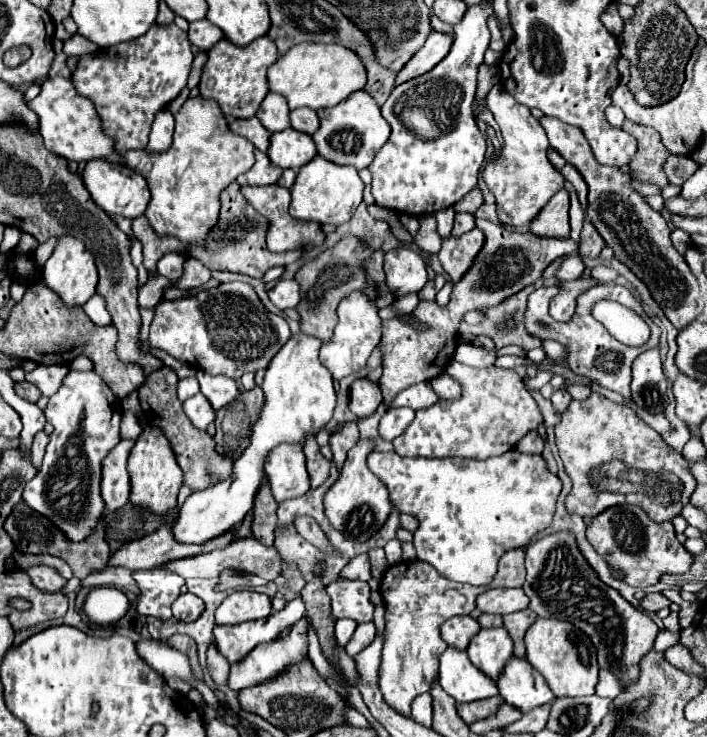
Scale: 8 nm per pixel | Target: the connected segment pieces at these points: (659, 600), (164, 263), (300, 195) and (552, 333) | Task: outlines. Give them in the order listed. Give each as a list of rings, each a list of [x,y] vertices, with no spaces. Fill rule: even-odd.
[[[650,593],[641,599],[641,607],[647,612],[658,612],[662,608],[669,607],[671,601],[661,593]]]
[[[169,253],[169,255],[161,257],[159,263],[157,263],[159,275],[163,275],[163,277],[167,277],[171,281],[177,281],[181,277],[181,273],[183,273],[183,261],[185,261],[185,257],[179,255],[179,253]]]
[[[315,157],[309,161],[305,167],[301,167],[295,185],[291,189],[291,207],[289,213],[295,219],[303,221],[315,221],[315,223],[331,223],[331,225],[341,225],[351,219],[353,211],[361,205],[363,201],[363,181],[357,175],[355,167],[345,167],[345,165],[335,165],[323,157]]]
[[[597,285],[589,291],[585,291],[583,295],[579,295],[577,299],[577,309],[573,313],[573,317],[565,323],[559,323],[555,319],[551,319],[549,315],[549,297],[553,297],[553,287],[541,287],[541,289],[535,289],[529,297],[527,297],[527,311],[525,311],[525,331],[531,335],[531,337],[537,337],[541,341],[545,339],[553,339],[553,341],[559,341],[561,345],[567,347],[567,365],[569,369],[575,373],[575,375],[583,375],[595,383],[599,383],[601,387],[605,389],[611,389],[615,393],[621,393],[623,397],[631,397],[629,393],[629,383],[631,383],[631,363],[635,361],[637,355],[641,355],[643,351],[647,349],[653,349],[659,345],[659,337],[661,337],[661,329],[647,317],[647,313],[643,311],[641,303],[629,293],[629,289],[625,289],[623,285]],[[601,299],[609,299],[609,301],[617,301],[617,303],[623,303],[625,307],[633,309],[639,317],[643,317],[649,327],[651,327],[651,339],[647,345],[643,347],[627,347],[623,343],[617,343],[609,331],[599,325],[593,317],[591,317],[591,307],[601,301]],[[541,323],[545,323],[547,327],[541,327]]]

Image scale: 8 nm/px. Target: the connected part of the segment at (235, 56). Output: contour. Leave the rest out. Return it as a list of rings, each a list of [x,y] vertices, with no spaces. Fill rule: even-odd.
[[[267,35],[255,39],[247,47],[237,47],[229,39],[221,39],[215,47],[207,51],[207,57],[209,59],[203,67],[199,83],[201,97],[215,99],[227,117],[237,117],[237,119],[253,117],[259,111],[261,101],[269,93],[267,69],[279,59],[275,43]]]

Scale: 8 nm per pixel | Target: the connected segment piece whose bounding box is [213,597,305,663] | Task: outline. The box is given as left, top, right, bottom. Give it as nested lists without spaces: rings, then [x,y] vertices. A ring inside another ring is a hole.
[[[297,597],[289,601],[285,609],[265,619],[255,619],[255,621],[247,621],[239,625],[215,625],[213,641],[215,641],[217,651],[229,663],[237,663],[259,643],[277,639],[283,629],[297,623],[303,615],[305,615],[305,603],[301,597]]]

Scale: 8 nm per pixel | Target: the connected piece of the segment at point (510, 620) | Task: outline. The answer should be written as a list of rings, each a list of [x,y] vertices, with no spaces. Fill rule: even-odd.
[[[523,609],[523,611],[509,613],[509,615],[503,617],[505,629],[507,629],[507,633],[511,635],[511,639],[515,643],[515,657],[525,657],[523,637],[525,637],[525,631],[533,625],[535,619],[537,619],[537,615],[531,609]]]

